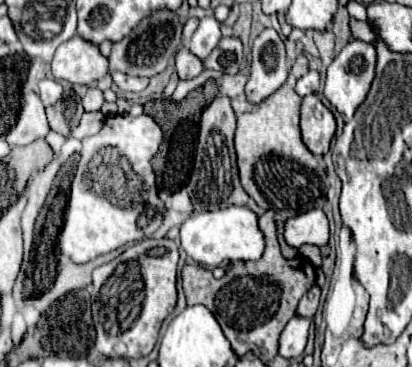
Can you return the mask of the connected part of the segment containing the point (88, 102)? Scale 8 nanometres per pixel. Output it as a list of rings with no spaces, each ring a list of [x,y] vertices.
[[[89,88],[83,98],[83,108],[85,110],[99,110],[101,104],[103,104],[103,92],[99,88]]]

